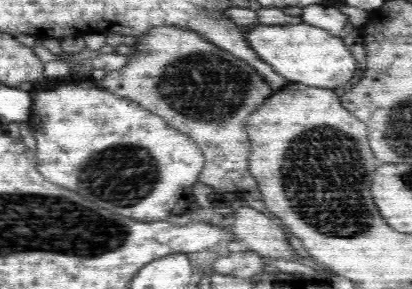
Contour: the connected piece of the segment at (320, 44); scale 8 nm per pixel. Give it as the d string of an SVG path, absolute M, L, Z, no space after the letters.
M301 22L299 25L251 26L251 31L245 33L245 41L265 63L273 66L273 69L282 75L286 82L299 82L311 87L324 87L339 91L360 71L354 57L355 54L343 43L341 37L331 35L326 29L311 24L307 25L307 22Z

